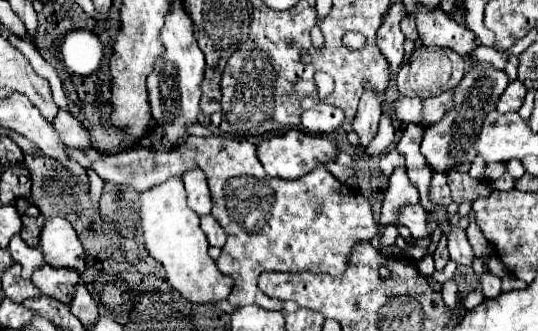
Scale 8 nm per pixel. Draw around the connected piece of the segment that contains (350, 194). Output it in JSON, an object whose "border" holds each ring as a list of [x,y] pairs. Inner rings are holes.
{"border":[[[211,134],[205,138],[189,136],[171,152],[135,148],[119,154],[99,154],[95,148],[69,146],[65,146],[65,150],[69,160],[77,162],[85,170],[93,170],[101,180],[133,186],[137,192],[145,192],[167,178],[181,176],[187,170],[201,168],[207,174],[213,196],[211,214],[227,234],[227,242],[217,258],[217,268],[235,280],[227,302],[237,308],[255,304],[265,310],[281,312],[283,302],[269,298],[257,286],[257,278],[263,270],[309,270],[339,276],[345,272],[347,258],[353,248],[379,234],[369,200],[359,190],[351,190],[341,184],[325,166],[317,166],[317,170],[297,180],[269,178],[257,158],[255,144],[245,140]],[[317,206],[323,208],[323,214],[315,212]]]}

